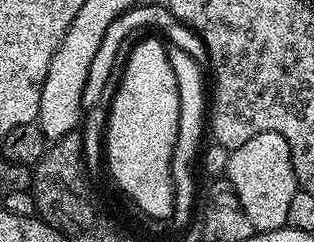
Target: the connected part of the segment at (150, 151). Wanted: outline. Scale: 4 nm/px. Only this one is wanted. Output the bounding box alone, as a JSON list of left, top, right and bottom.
[104,38,180,220]

